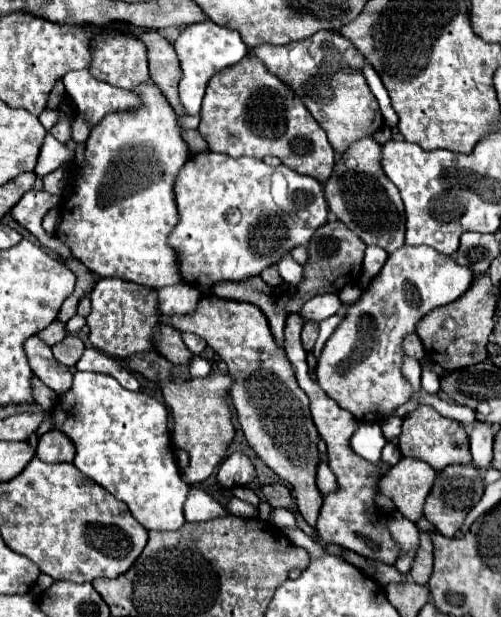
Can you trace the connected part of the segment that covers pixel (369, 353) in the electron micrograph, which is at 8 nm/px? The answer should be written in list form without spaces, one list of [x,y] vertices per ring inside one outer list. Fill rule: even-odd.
[[[403,245],[401,249],[391,253],[387,263],[383,265],[383,269],[375,275],[375,279],[369,283],[369,287],[361,293],[359,301],[345,307],[343,321],[339,323],[337,331],[333,331],[333,335],[327,339],[327,343],[325,343],[325,347],[323,347],[317,361],[317,369],[315,369],[317,383],[321,385],[321,389],[341,409],[351,411],[355,415],[355,419],[359,419],[359,421],[381,421],[381,417],[389,417],[399,405],[403,405],[411,399],[417,399],[419,405],[435,407],[435,411],[439,411],[443,417],[455,419],[455,421],[463,423],[465,427],[471,427],[475,423],[475,411],[473,409],[461,407],[453,401],[443,401],[439,395],[429,395],[423,389],[415,397],[411,383],[401,373],[401,365],[403,365],[403,359],[405,359],[403,345],[401,345],[403,339],[407,335],[415,333],[415,327],[417,327],[419,319],[423,319],[435,307],[447,305],[447,303],[459,299],[469,289],[471,283],[473,283],[473,273],[467,267],[461,267],[451,257],[437,253],[433,247]]]

